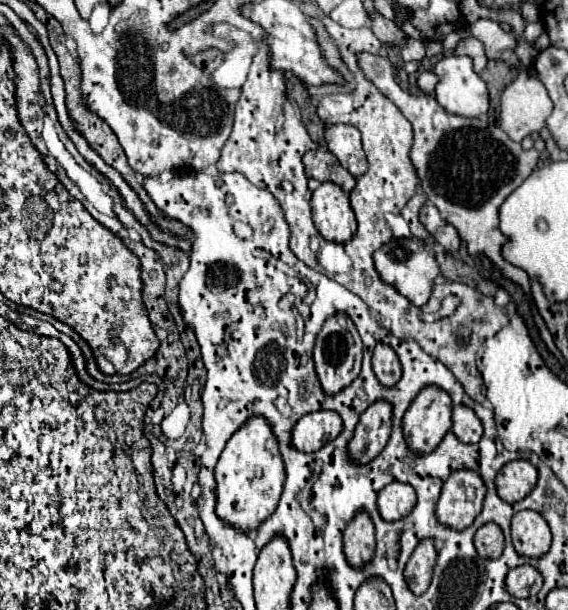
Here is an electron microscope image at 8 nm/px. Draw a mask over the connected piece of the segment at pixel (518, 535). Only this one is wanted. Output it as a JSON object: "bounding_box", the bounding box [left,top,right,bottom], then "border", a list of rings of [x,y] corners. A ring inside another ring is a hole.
{"bounding_box":[511,511,551,559],"border":[[[519,511],[511,521],[511,539],[519,555],[529,559],[543,557],[551,547],[551,531],[537,511]]]}

